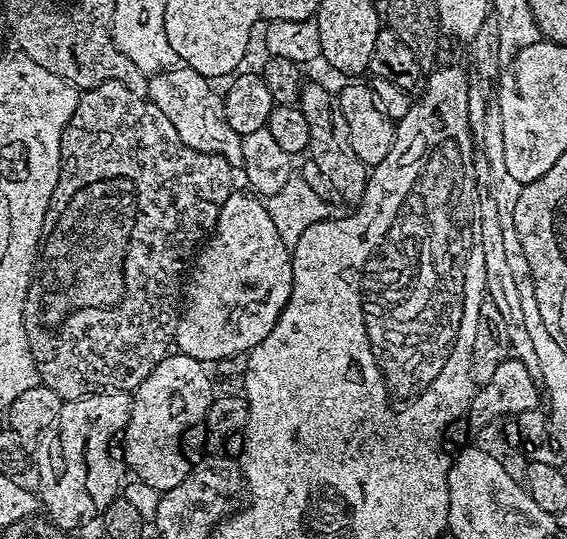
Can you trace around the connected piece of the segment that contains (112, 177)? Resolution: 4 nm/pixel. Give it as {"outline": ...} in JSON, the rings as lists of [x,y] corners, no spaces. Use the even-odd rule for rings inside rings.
{"outline":[[[116,80],[102,82],[96,88],[87,89],[77,99],[74,114],[62,130],[60,177],[58,186],[54,186],[50,206],[46,210],[38,267],[35,269],[32,285],[28,288],[24,307],[22,336],[30,342],[36,374],[41,385],[54,390],[63,401],[93,396],[95,392],[135,393],[137,386],[150,374],[150,370],[154,370],[154,366],[158,366],[158,362],[162,362],[164,357],[169,355],[170,345],[176,339],[176,323],[180,321],[182,311],[182,277],[193,263],[198,249],[215,228],[226,198],[230,198],[234,191],[232,172],[233,165],[226,163],[222,157],[186,146],[186,142],[178,138],[178,130],[174,130],[170,118],[166,118],[166,114],[162,114],[162,110],[158,110],[158,106],[151,100],[139,92],[132,92],[125,84],[119,84]]]}

